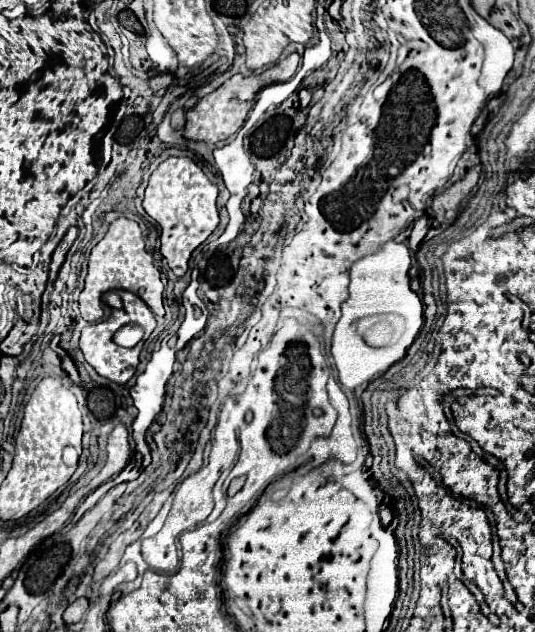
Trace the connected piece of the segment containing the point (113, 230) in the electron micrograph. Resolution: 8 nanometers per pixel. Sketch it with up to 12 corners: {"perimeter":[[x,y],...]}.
{"perimeter":[[123,216],[89,254],[79,296],[87,322],[111,290],[163,318],[163,282],[139,222]]}

